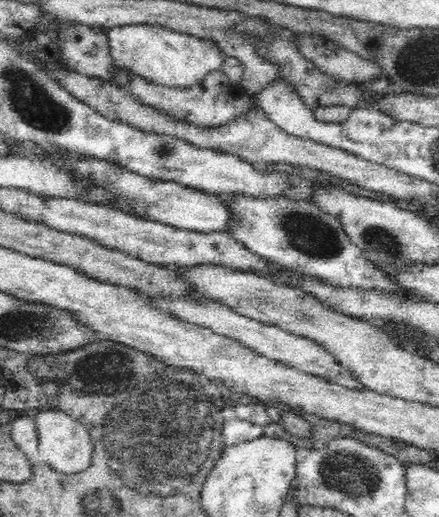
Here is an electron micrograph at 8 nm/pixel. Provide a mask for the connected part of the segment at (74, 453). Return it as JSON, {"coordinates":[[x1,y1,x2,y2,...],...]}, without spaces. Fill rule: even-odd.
{"coordinates":[[41,411,35,415,38,426,38,461,48,464,62,474,82,473,90,469,94,444,91,434,78,419,63,411]]}

